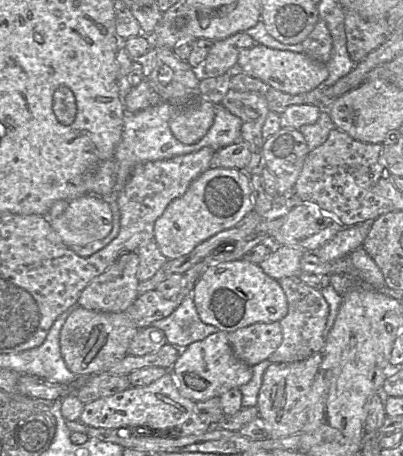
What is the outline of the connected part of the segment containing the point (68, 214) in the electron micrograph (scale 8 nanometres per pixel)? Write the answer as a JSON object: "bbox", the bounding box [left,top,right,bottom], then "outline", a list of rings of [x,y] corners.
{"bbox":[50,194,113,246],"outline":[[[84,194],[69,201],[66,210],[50,219],[50,224],[67,246],[85,246],[111,232],[113,215],[106,198]]]}

